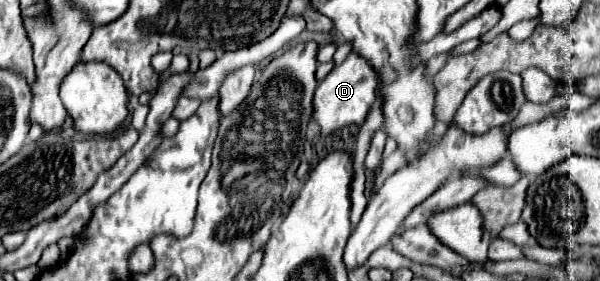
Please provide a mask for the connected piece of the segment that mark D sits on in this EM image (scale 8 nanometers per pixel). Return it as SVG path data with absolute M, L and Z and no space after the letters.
M349 53L347 59L335 67L323 83L315 89L313 95L313 121L319 125L319 135L327 137L333 131L347 125L361 125L377 97L377 71L373 71L367 61L355 53Z

